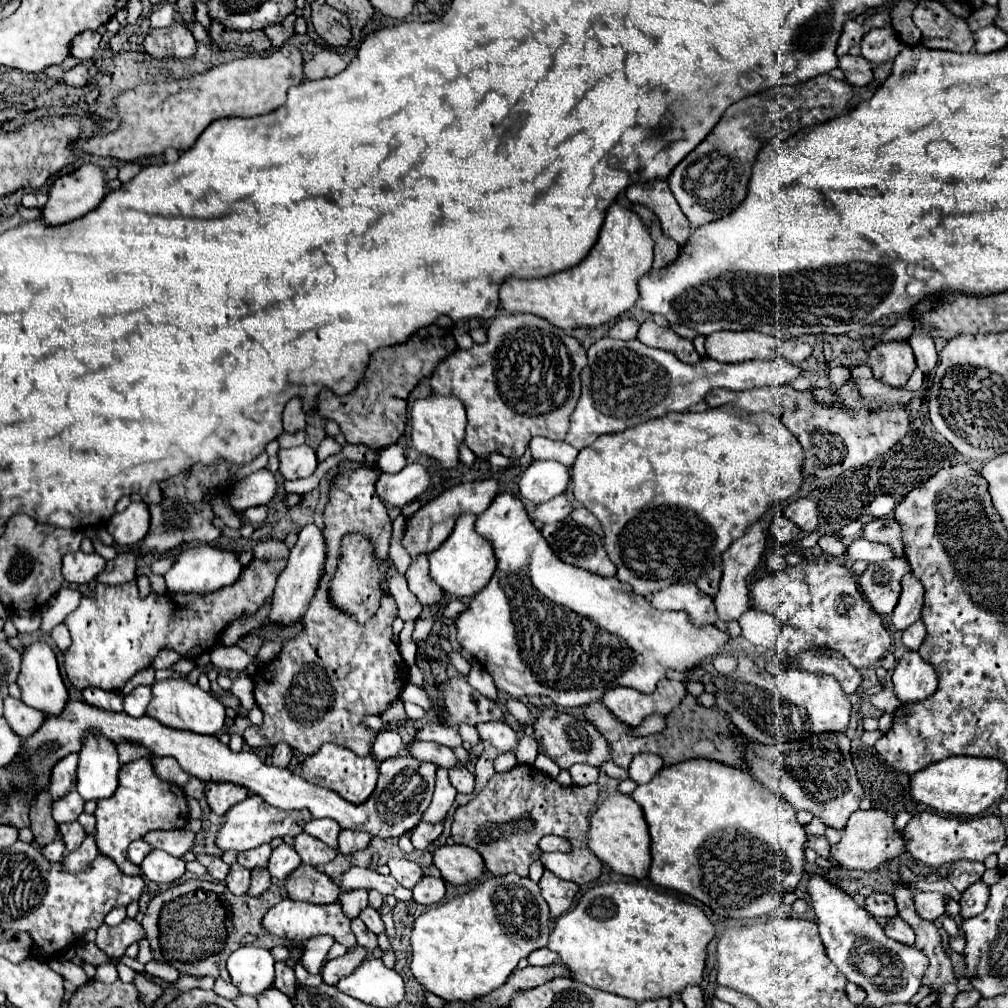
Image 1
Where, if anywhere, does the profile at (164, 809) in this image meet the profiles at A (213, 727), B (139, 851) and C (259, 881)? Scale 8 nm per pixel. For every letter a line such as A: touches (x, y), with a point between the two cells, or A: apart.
A: apart
B: touches (127, 851)
C: apart

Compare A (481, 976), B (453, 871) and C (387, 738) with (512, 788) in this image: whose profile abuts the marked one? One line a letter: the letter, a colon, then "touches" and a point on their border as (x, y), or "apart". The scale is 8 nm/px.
A: touches (511, 872)
B: touches (472, 849)
C: apart

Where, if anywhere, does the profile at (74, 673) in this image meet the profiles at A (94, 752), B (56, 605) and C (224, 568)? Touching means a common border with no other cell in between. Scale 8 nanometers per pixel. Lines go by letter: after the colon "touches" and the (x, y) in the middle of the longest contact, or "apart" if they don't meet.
A: apart
B: touches (74, 610)
C: touches (211, 591)

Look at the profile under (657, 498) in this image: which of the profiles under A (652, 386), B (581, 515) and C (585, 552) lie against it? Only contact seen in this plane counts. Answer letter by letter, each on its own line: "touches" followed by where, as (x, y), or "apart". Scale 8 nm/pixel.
A: touches (631, 427)
B: touches (594, 517)
C: touches (608, 556)

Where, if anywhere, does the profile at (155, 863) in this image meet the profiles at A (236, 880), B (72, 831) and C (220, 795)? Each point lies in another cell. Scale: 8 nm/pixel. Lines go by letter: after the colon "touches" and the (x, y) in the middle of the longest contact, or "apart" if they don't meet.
A: apart
B: apart
C: apart

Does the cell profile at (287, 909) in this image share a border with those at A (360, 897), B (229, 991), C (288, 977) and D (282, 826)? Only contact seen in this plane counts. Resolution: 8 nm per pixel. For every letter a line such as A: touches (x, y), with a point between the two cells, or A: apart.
A: touches (343, 911)
B: apart
C: apart
D: apart

